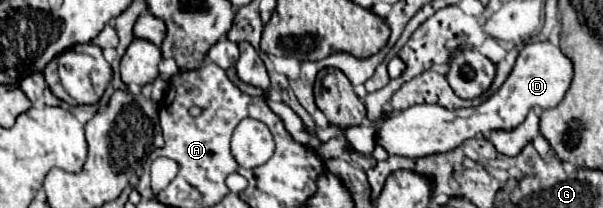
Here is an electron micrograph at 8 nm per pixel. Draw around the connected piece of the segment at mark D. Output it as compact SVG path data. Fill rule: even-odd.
M549 41L527 43L521 49L507 81L495 95L491 95L479 107L449 111L439 105L415 105L375 121L377 125L375 141L389 155L425 157L433 153L445 153L459 147L465 139L475 137L477 133L487 133L491 129L515 129L519 123L523 123L531 107L549 109L559 105L571 85L571 79L573 79L573 63L567 55L563 55L559 47L555 47Z

